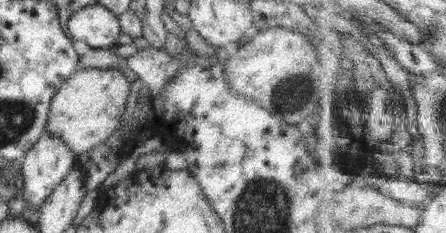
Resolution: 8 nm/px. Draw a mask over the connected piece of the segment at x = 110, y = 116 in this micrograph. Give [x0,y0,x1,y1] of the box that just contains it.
[45,68,132,155]

